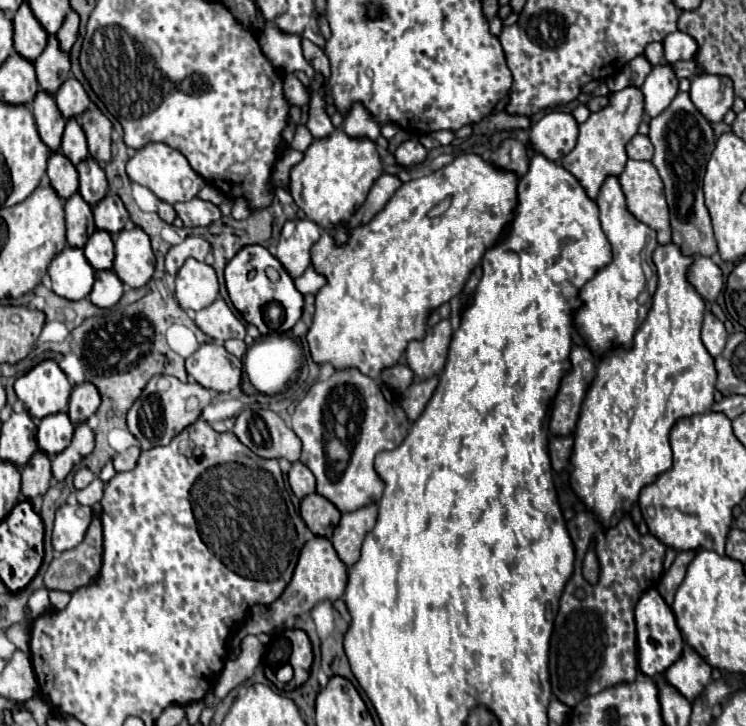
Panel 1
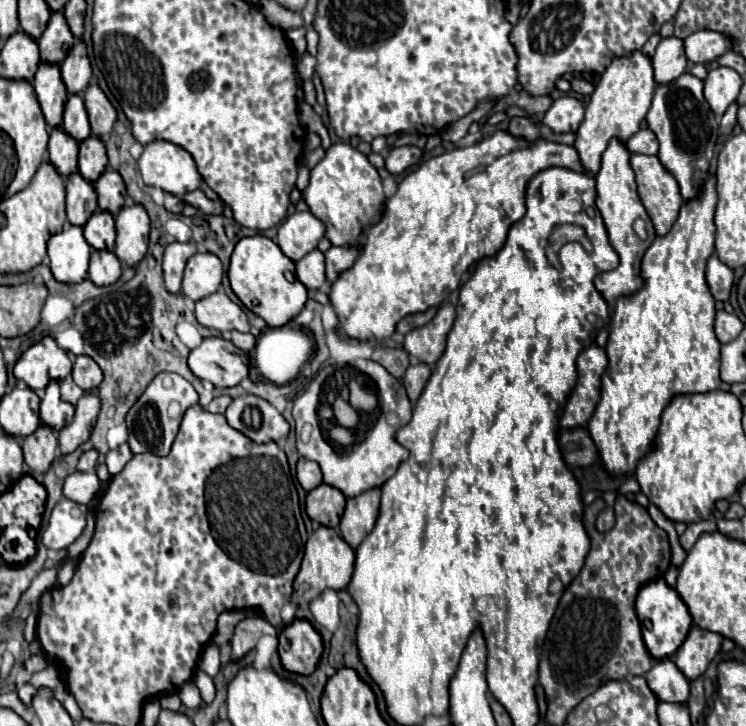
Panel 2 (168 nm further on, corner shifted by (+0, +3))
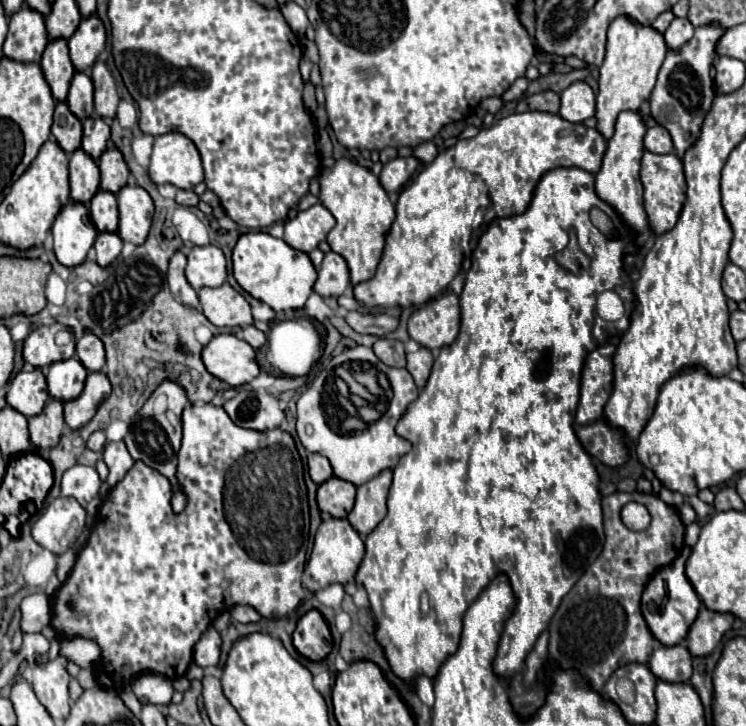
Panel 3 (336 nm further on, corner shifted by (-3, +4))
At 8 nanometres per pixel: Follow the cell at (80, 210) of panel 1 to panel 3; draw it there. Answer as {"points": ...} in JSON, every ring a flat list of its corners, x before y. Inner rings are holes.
{"points":[[82,149,70,155,70,199,74,203,90,203,98,193,100,171,98,163,90,159]]}

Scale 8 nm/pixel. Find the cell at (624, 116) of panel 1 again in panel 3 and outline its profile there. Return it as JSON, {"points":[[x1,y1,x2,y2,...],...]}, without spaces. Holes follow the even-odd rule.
{"points":[[618,17,608,29,606,57,600,67,598,95,596,95,596,131,610,139,614,135,614,123,622,111,638,111,656,85,656,75,666,57,664,37,652,27,642,27,632,23,628,17]]}

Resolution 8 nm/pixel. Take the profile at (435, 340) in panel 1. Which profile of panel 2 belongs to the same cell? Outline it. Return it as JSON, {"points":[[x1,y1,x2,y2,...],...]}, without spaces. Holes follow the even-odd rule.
{"points":[[449,302,439,306,437,314,433,316,433,320,429,324,413,328,405,336,405,342,403,342,405,350,409,354,413,354,419,362,435,364,439,360,439,356,443,354,445,340,453,326,453,320,455,320,455,306]]}

